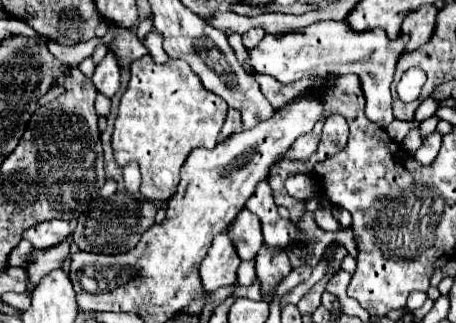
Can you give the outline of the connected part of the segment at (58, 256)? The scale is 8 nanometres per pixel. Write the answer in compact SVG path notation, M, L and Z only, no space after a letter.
M64 241L60 247L50 251L34 251L34 263L28 267L28 283L38 283L46 273L58 269L64 263L64 257L70 255L70 241Z

